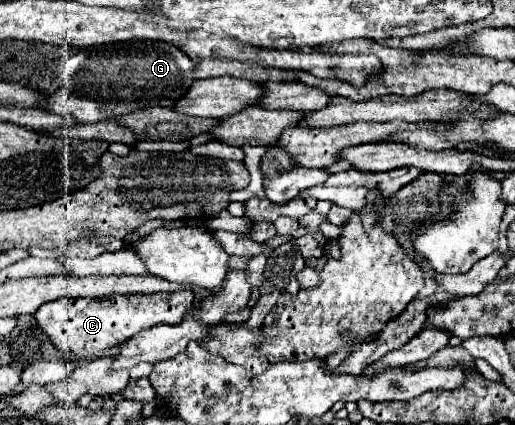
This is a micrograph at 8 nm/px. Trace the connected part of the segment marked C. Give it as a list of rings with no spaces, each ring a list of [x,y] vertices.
[[[190,289],[186,291],[176,291],[176,293],[156,293],[156,295],[116,295],[110,299],[54,299],[44,303],[36,311],[36,321],[40,329],[46,331],[50,341],[66,355],[74,355],[76,359],[96,359],[100,357],[106,349],[112,349],[114,345],[126,341],[128,337],[136,335],[138,331],[150,329],[154,325],[166,323],[166,325],[176,325],[176,321],[182,321],[182,317],[194,307],[194,293]]]

